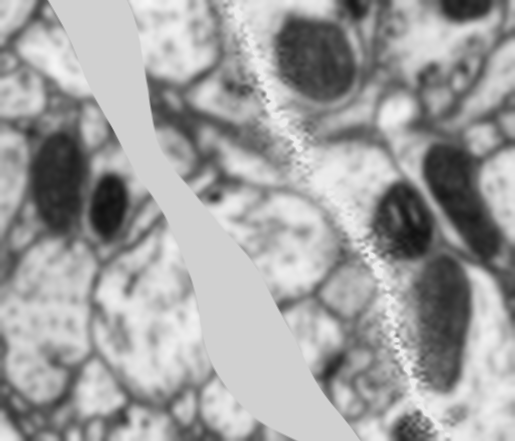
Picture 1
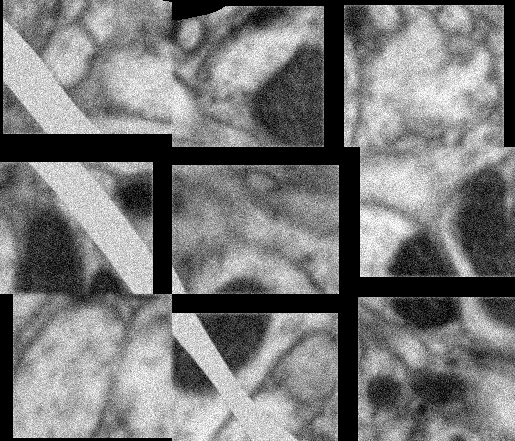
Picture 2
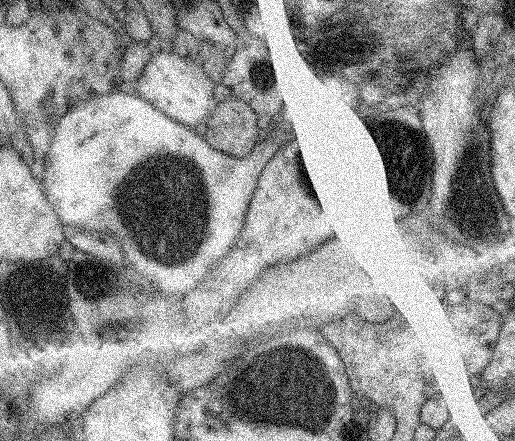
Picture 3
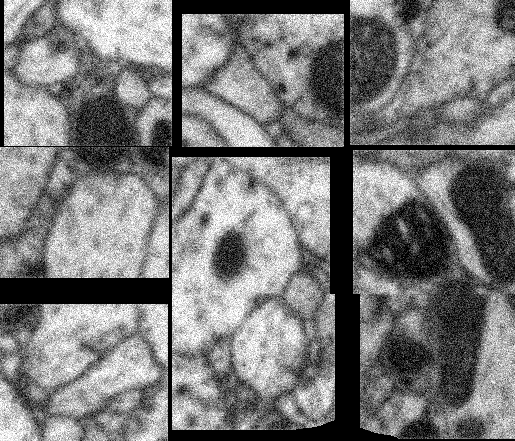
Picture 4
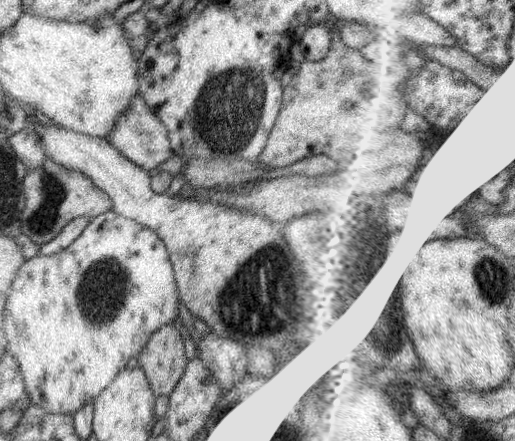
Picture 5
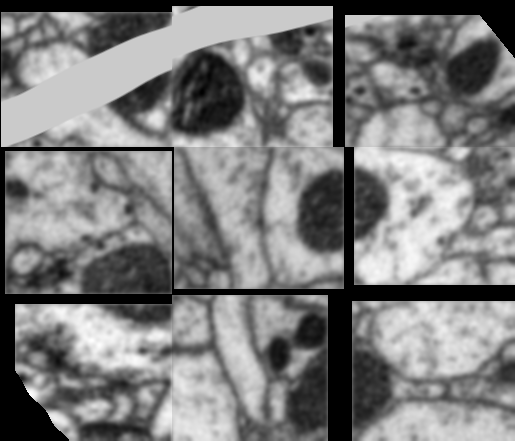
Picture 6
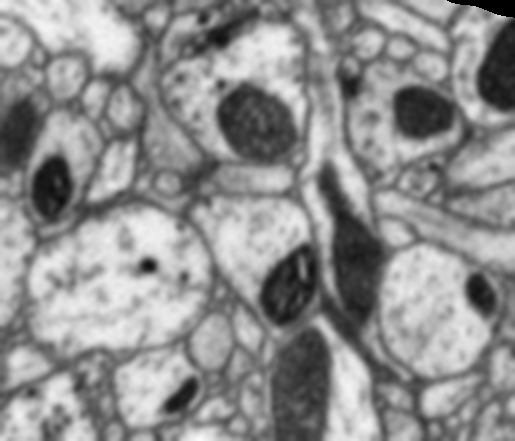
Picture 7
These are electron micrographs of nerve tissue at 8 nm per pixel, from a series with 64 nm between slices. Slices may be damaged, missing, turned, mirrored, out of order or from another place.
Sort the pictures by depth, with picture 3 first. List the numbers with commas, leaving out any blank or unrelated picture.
3, 2, 6, 5, 4, 1, 7

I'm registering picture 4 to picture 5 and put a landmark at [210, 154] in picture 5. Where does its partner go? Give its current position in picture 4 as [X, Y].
[332, 120]

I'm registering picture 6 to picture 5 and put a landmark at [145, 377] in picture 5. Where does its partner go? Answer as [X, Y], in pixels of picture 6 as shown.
[352, 140]

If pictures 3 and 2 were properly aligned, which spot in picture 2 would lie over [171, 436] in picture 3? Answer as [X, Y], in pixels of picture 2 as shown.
[194, 98]

